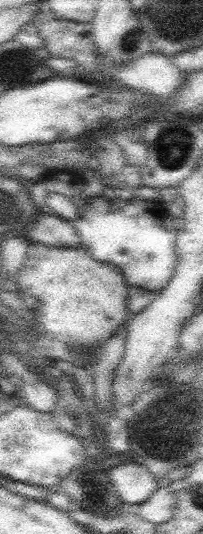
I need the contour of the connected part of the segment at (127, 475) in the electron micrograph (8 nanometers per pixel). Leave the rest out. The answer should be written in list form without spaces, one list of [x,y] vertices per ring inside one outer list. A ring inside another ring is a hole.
[[[141,460],[117,461],[109,472],[109,479],[124,503],[143,503],[162,482],[155,479]]]

